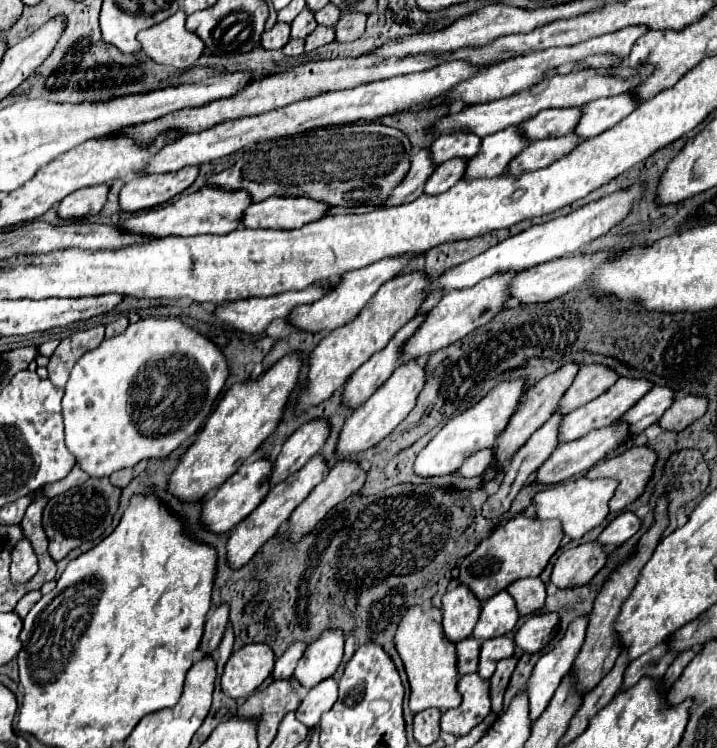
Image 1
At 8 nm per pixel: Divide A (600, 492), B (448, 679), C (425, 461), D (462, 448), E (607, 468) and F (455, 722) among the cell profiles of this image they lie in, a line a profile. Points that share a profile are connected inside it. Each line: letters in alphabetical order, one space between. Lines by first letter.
A
B
C D
E
F

